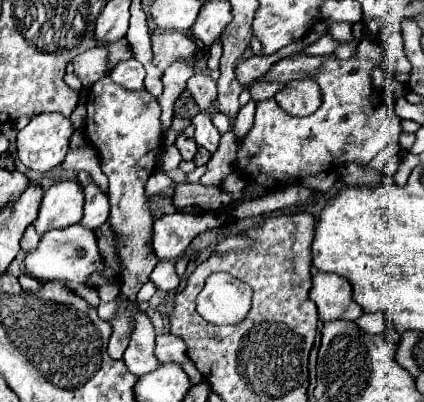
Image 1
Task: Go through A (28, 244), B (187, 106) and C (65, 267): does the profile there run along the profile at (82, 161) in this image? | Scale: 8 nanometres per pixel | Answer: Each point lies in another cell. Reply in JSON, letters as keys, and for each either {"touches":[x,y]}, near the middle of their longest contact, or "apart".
{"A":"apart","B":"apart","C":"apart"}

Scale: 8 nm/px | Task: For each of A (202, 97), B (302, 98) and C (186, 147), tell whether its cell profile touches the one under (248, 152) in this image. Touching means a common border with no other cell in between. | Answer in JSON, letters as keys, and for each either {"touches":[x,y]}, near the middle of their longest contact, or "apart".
{"A":"apart","B":{"touches":[305,115]},"C":"apart"}

